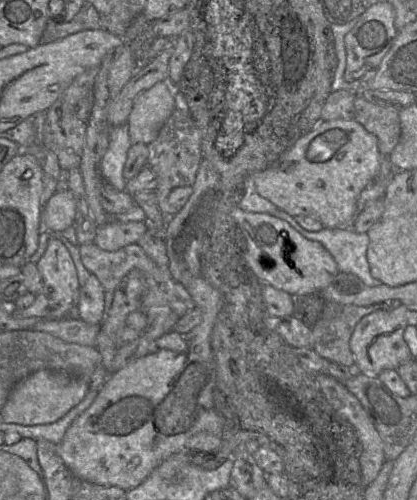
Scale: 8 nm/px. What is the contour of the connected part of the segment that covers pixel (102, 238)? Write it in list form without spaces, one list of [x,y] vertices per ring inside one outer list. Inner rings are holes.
[[[146,221],[106,222],[98,227],[94,243],[102,250],[117,251],[137,243],[149,229]]]

